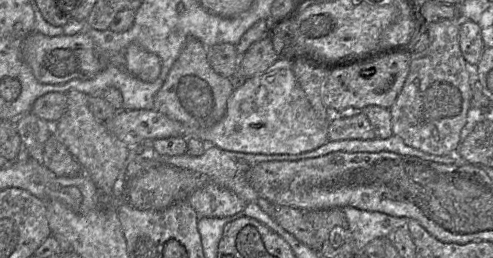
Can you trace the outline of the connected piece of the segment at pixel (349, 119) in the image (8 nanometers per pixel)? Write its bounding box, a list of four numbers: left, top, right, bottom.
[328,111,375,140]

